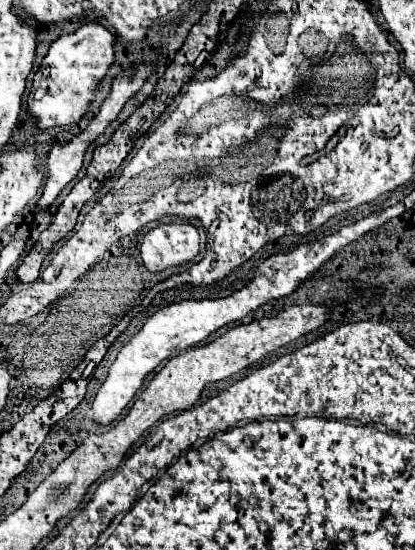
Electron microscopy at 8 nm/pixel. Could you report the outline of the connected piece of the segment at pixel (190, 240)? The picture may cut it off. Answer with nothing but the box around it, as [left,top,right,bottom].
[142,221,200,271]

